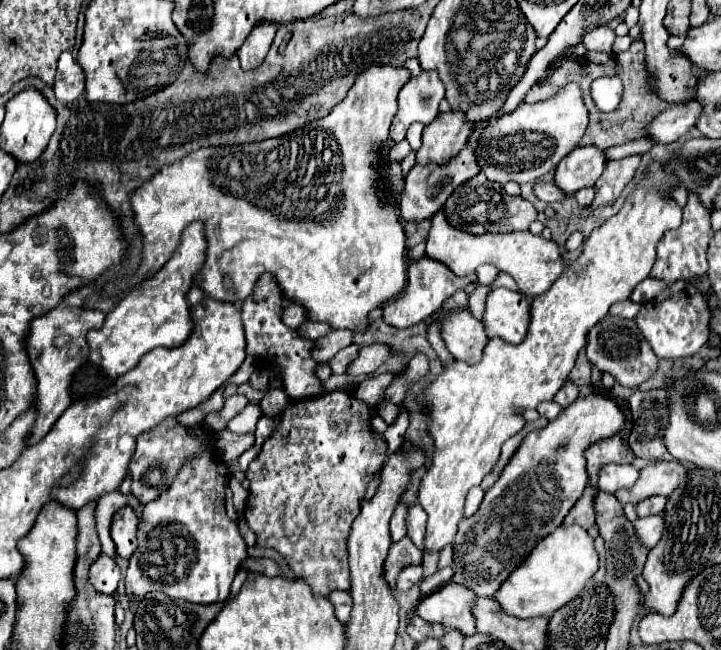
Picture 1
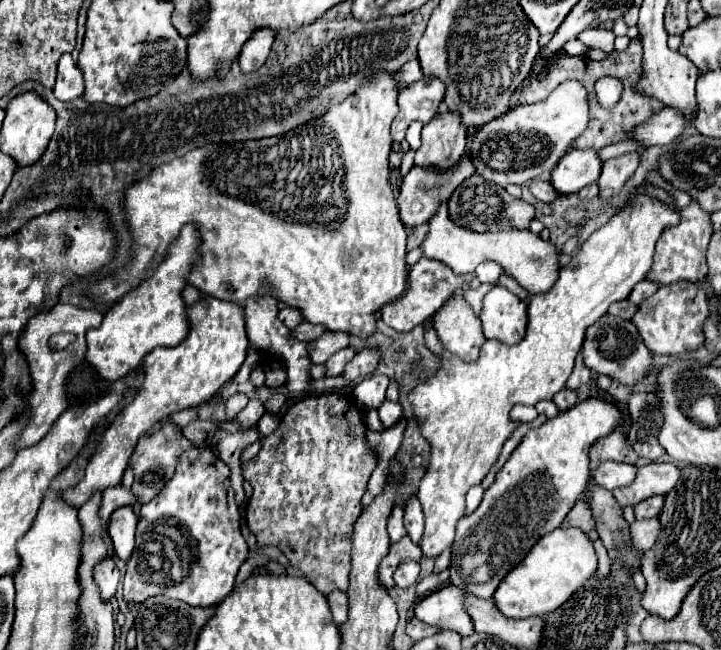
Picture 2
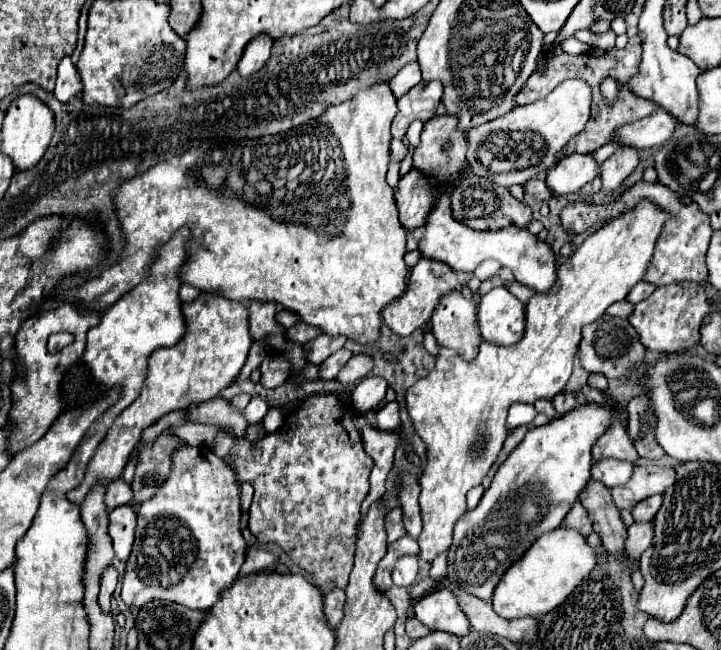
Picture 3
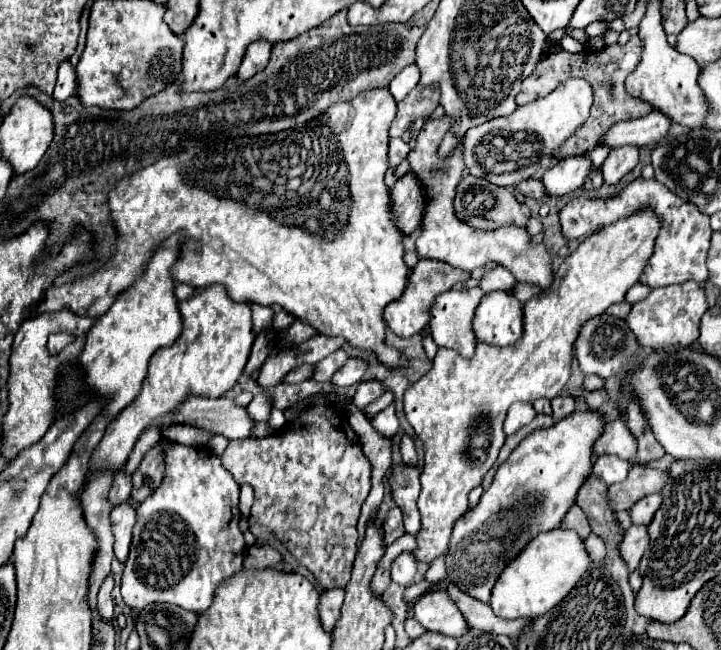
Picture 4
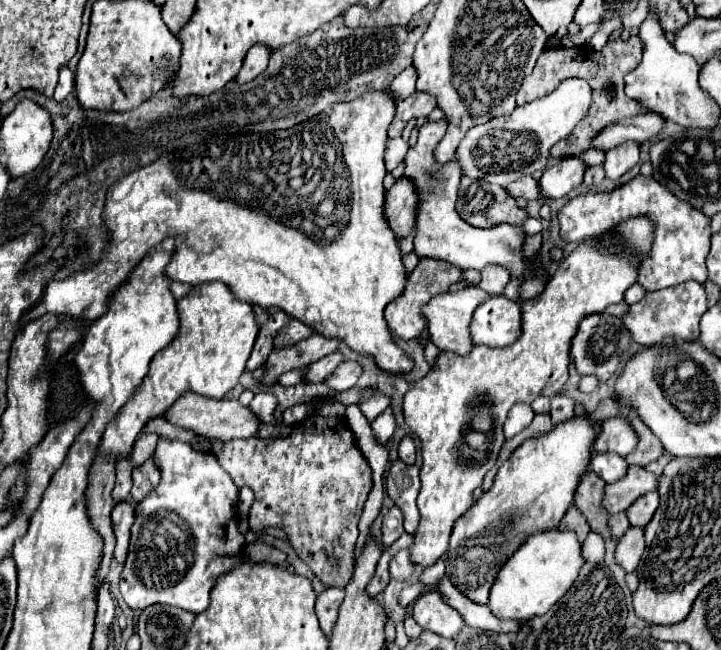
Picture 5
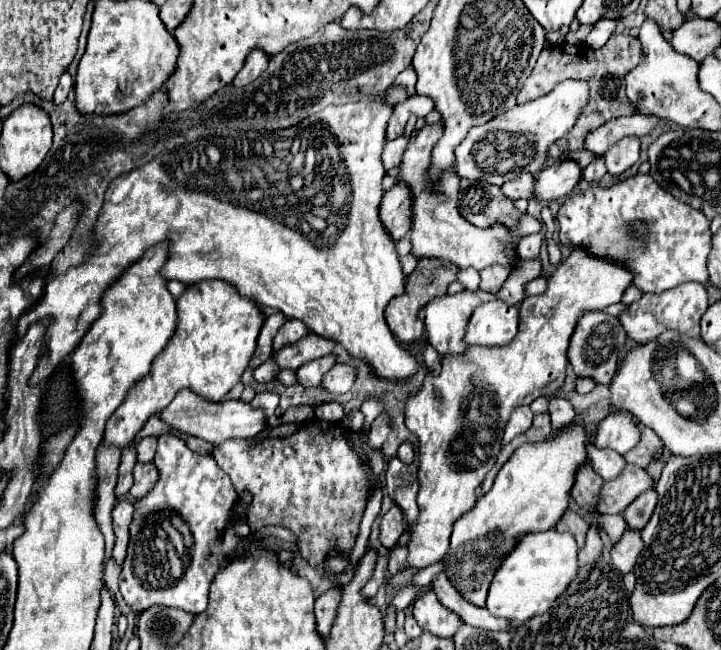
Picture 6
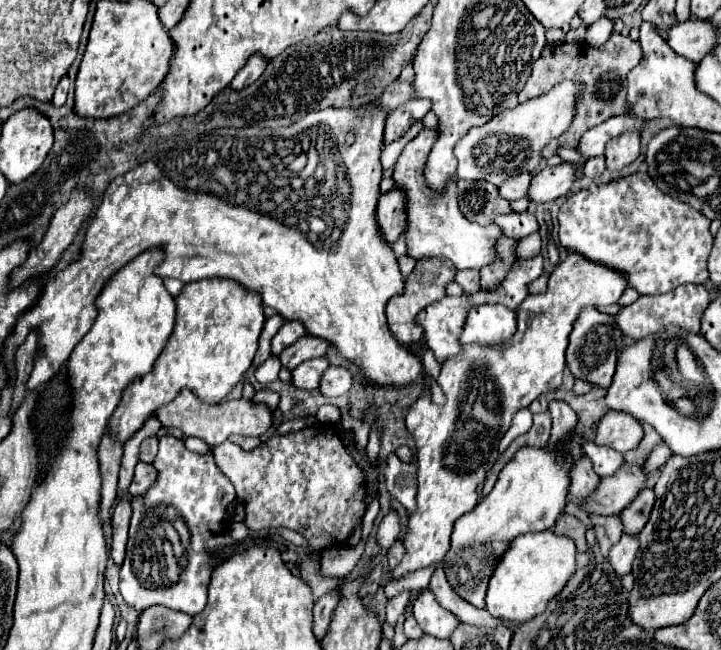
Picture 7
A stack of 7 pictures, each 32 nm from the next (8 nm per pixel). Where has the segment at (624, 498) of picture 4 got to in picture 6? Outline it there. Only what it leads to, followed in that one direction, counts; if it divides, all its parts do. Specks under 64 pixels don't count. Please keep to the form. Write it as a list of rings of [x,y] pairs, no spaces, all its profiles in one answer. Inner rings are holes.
[[[626,464],[624,472],[616,480],[604,480],[594,510],[598,514],[620,514],[628,504],[636,500],[640,492],[648,488],[654,488],[648,472],[636,464]]]

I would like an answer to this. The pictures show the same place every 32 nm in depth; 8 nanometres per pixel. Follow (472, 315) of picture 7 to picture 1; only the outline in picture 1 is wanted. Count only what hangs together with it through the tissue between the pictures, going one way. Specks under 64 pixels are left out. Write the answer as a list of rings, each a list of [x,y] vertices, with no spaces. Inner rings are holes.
[[[508,288],[490,290],[482,316],[488,338],[502,338],[510,344],[520,344],[530,324],[530,300]]]

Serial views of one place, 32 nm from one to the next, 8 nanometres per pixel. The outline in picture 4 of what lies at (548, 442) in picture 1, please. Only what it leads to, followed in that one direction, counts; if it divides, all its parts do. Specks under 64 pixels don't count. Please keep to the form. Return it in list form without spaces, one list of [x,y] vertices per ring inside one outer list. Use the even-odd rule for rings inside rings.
[[[576,410],[568,418],[556,422],[552,428],[540,432],[536,430],[528,436],[528,440],[522,440],[522,444],[498,468],[492,486],[482,494],[480,502],[474,508],[470,508],[462,518],[458,518],[458,522],[454,524],[450,548],[446,554],[446,570],[448,570],[448,580],[456,588],[460,588],[462,592],[480,602],[488,602],[492,586],[496,584],[508,560],[512,560],[540,532],[548,532],[560,526],[568,508],[574,504],[578,488],[590,476],[592,444],[602,434],[604,424],[606,420],[600,418],[594,410],[582,410],[582,412]]]

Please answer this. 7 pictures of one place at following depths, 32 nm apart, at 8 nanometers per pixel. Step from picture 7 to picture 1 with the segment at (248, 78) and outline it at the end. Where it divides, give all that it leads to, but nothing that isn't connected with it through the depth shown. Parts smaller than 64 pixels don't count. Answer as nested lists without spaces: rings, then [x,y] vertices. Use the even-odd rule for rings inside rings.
[[[258,24],[258,26],[254,26],[252,34],[246,38],[242,48],[238,50],[240,66],[244,70],[254,70],[264,62],[268,50],[270,50],[270,44],[274,40],[274,34],[276,34],[274,24]]]

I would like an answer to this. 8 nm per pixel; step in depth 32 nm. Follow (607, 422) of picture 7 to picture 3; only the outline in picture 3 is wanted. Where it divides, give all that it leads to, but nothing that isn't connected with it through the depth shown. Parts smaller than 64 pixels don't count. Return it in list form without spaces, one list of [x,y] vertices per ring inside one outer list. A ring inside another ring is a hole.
[[[616,420],[610,430],[596,440],[596,444],[592,446],[592,458],[594,462],[598,462],[600,458],[618,458],[618,460],[628,460],[628,462],[636,462],[638,460],[638,454],[636,454],[636,448],[634,448],[634,442],[630,440],[628,436],[628,430],[626,426]]]

